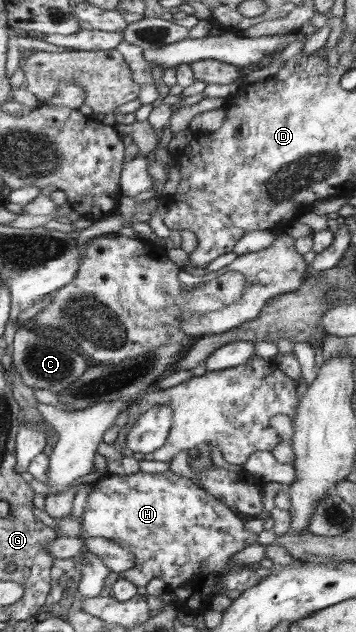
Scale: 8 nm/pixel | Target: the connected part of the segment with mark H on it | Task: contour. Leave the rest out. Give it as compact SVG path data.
M141 470L136 473L131 473L129 475L120 475L120 474L110 474L102 479L98 479L96 482L98 486L95 491L91 491L87 495L87 502L85 507L83 507L83 513L81 513L81 537L89 538L105 538L113 539L123 546L125 550L129 550L135 556L135 565L127 571L120 573L120 577L127 578L131 583L135 584L137 587L146 586L151 579L159 577L165 581L167 591L177 592L176 601L173 601L174 607L178 611L189 611L195 614L199 613L199 609L203 607L203 603L209 603L212 601L212 598L215 594L220 593L222 595L227 595L228 591L242 591L248 590L249 587L261 582L261 577L251 570L245 563L243 565L237 565L233 563L232 557L240 553L241 550L245 549L245 546L251 546L257 541L257 534L253 533L245 526L248 517L242 517L239 512L233 511L228 504L225 504L224 501L217 500L215 496L209 495L208 492L205 492L204 489L199 489L195 483L187 478L178 474L174 474L172 470L167 470L164 473L146 473Z

